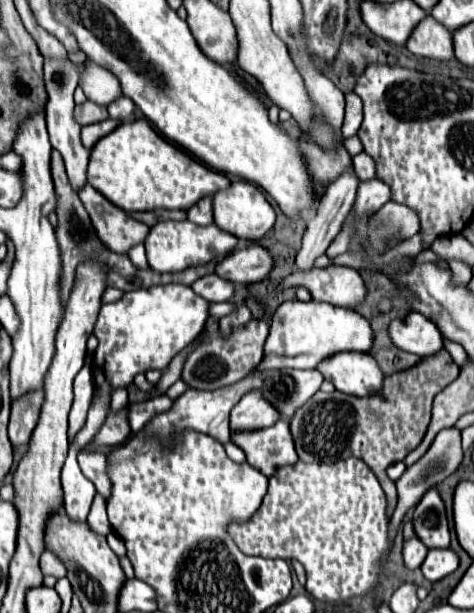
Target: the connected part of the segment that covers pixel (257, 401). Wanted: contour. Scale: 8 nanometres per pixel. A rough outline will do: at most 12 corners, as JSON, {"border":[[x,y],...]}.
{"border":[[260,390],[242,396],[230,430],[260,430],[280,420]]}

